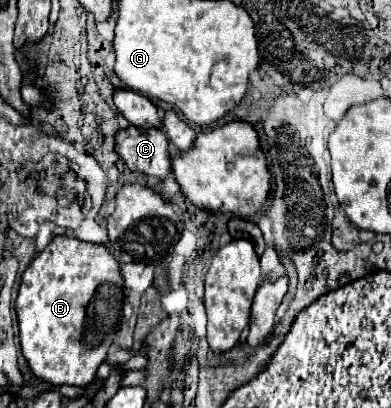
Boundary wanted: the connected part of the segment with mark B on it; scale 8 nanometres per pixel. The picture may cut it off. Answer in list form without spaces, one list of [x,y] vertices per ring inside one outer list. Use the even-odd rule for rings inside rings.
[[[56,236],[24,270],[16,298],[22,354],[36,378],[52,382],[54,386],[88,386],[94,380],[98,366],[106,360],[108,348],[118,332],[124,292],[120,266],[104,244],[82,242],[74,236]]]

